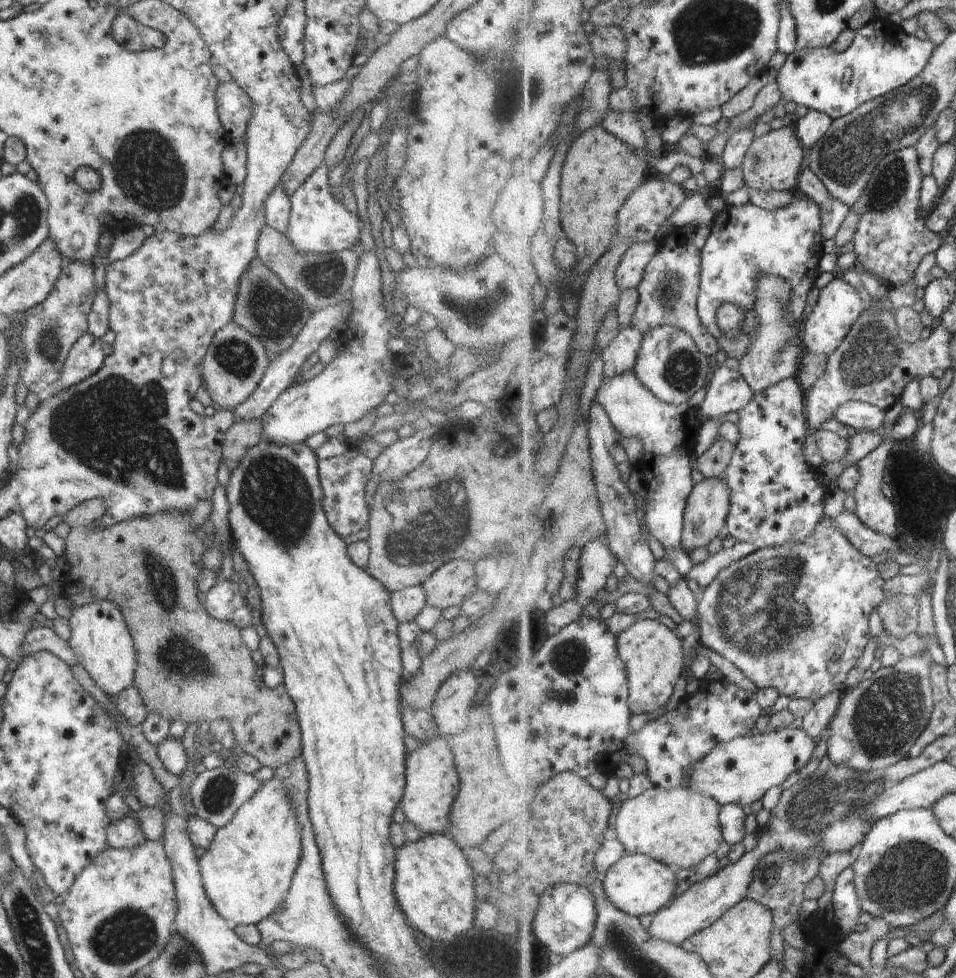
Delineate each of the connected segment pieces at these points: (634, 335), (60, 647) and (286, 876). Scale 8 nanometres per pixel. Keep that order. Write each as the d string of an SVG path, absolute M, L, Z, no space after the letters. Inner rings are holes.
M634 326L621 330L604 353L606 379L636 370L644 340L645 335Z
M45 627L32 628L21 645L26 655L35 654L40 651L48 651L54 654L66 665L78 664L74 658L74 652L68 648L64 640L61 640L52 630Z
M275 776L262 782L262 788L236 810L232 820L218 829L214 842L200 858L200 875L206 895L217 914L231 926L258 925L280 908L291 886L293 875L302 856L302 828L296 816L296 806L288 798L286 784Z

